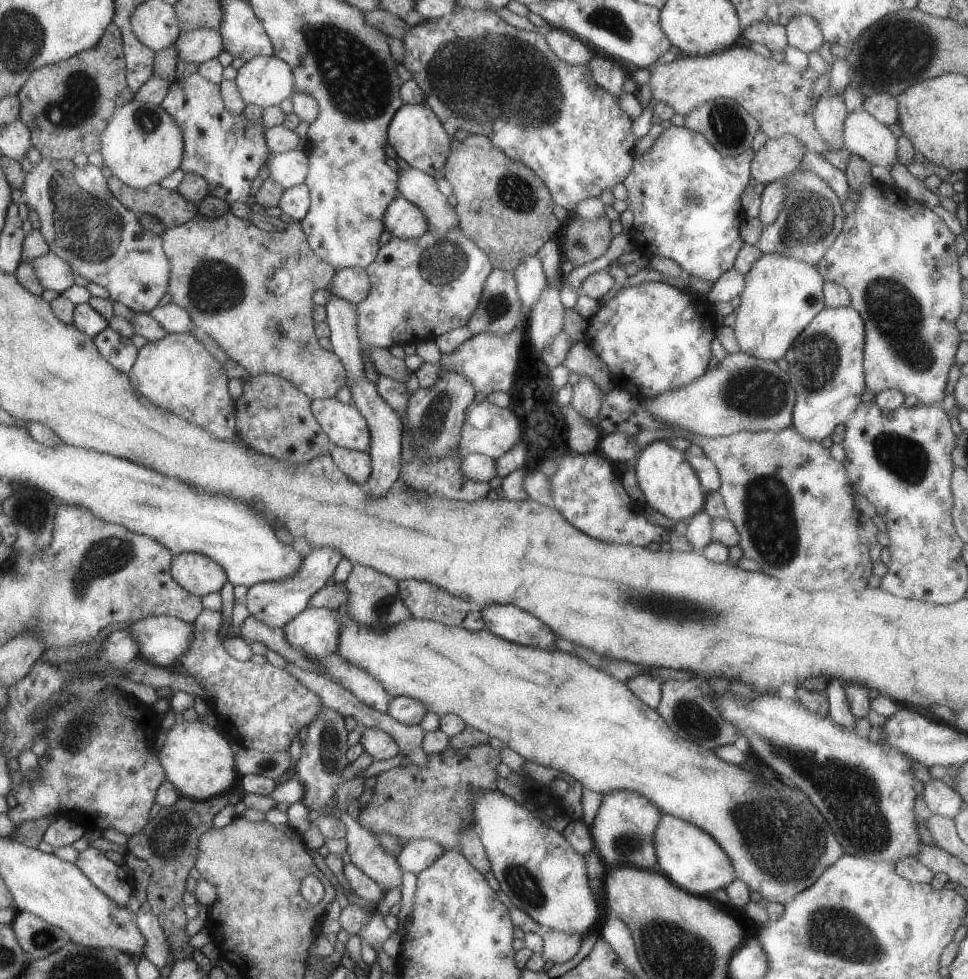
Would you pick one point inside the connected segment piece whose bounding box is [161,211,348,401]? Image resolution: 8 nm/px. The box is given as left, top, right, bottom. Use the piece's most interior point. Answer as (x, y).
(266, 334)

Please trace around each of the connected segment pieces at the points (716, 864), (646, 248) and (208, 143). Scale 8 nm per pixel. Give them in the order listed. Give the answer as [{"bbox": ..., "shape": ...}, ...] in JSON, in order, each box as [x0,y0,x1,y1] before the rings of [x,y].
[{"bbox":[654,814,736,896],"shape":[[[662,814],[654,832],[654,846],[660,871],[674,884],[698,896],[713,896],[720,888],[726,888],[736,880],[728,854],[713,836],[699,826],[674,815]]]},{"bbox":[623,125,755,282],"shape":[[[675,125],[664,129],[648,152],[636,155],[630,174],[623,180],[628,191],[627,206],[634,215],[629,233],[637,249],[647,257],[670,258],[682,266],[686,274],[698,276],[706,282],[715,282],[732,269],[738,252],[745,244],[739,229],[745,217],[740,196],[752,178],[754,155],[755,151],[750,148],[740,156],[725,157],[703,134]]]},{"bbox":[160,71,269,205],"shape":[[[198,71],[174,79],[160,106],[172,116],[184,136],[180,168],[185,173],[202,176],[209,184],[210,196],[221,198],[229,205],[238,201],[246,203],[254,178],[266,167],[269,151],[265,137],[267,128],[250,122],[244,113],[232,114],[226,110],[220,85],[202,78]]]}]

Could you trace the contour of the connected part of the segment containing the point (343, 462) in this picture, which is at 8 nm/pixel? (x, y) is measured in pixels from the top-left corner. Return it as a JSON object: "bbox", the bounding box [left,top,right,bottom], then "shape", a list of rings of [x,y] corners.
{"bbox":[330,446,372,484],"shape":[[[334,446],[330,456],[345,476],[356,484],[365,484],[372,472],[371,458],[368,452],[354,451],[344,447]]]}

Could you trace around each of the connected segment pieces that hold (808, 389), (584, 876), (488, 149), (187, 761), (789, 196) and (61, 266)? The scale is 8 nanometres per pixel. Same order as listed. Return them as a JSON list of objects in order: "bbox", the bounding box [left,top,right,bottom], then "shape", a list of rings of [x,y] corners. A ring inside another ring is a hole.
[{"bbox":[786,306,866,440],"shape":[[[852,306],[832,308],[825,307],[814,320],[800,332],[800,336],[790,345],[786,353],[788,361],[787,373],[794,390],[796,390],[796,404],[793,410],[794,430],[808,440],[824,440],[832,436],[838,424],[845,423],[849,416],[862,403],[866,388],[863,368],[863,350],[865,344],[865,322],[859,312]]]},{"bbox":[474,790,600,934],"shape":[[[482,790],[474,798],[474,825],[477,827],[486,850],[492,872],[500,888],[512,900],[514,907],[527,912],[544,929],[568,932],[570,934],[590,934],[600,930],[599,900],[590,888],[586,858],[578,853],[566,840],[563,833],[549,825],[544,825],[542,813],[530,811],[526,806],[514,801],[502,791]]]},{"bbox":[445,134,563,270],"shape":[[[470,134],[462,142],[453,140],[445,164],[445,177],[458,199],[455,210],[464,236],[490,260],[492,248],[506,252],[506,256],[496,258],[504,258],[506,262],[514,260],[514,264],[494,264],[495,269],[516,270],[522,258],[536,255],[546,242],[561,233],[563,225],[552,211],[555,202],[546,184],[528,166],[496,148],[485,135]]]},{"bbox":[158,719,238,801],"shape":[[[199,719],[175,724],[167,731],[158,755],[166,778],[178,789],[181,796],[202,801],[220,796],[232,788],[238,772],[235,755],[224,732]]]},{"bbox":[755,165,846,267],"shape":[[[802,165],[792,170],[784,179],[786,200],[782,204],[782,212],[772,224],[764,226],[760,239],[755,245],[763,253],[780,253],[816,267],[844,228],[846,214],[842,210],[843,204],[824,180],[820,180],[810,170],[804,170]]]},{"bbox":[31,251,75,294],"shape":[[[52,251],[46,256],[33,258],[31,262],[45,290],[54,290],[62,294],[64,290],[74,285],[75,274],[72,267]]]}]

